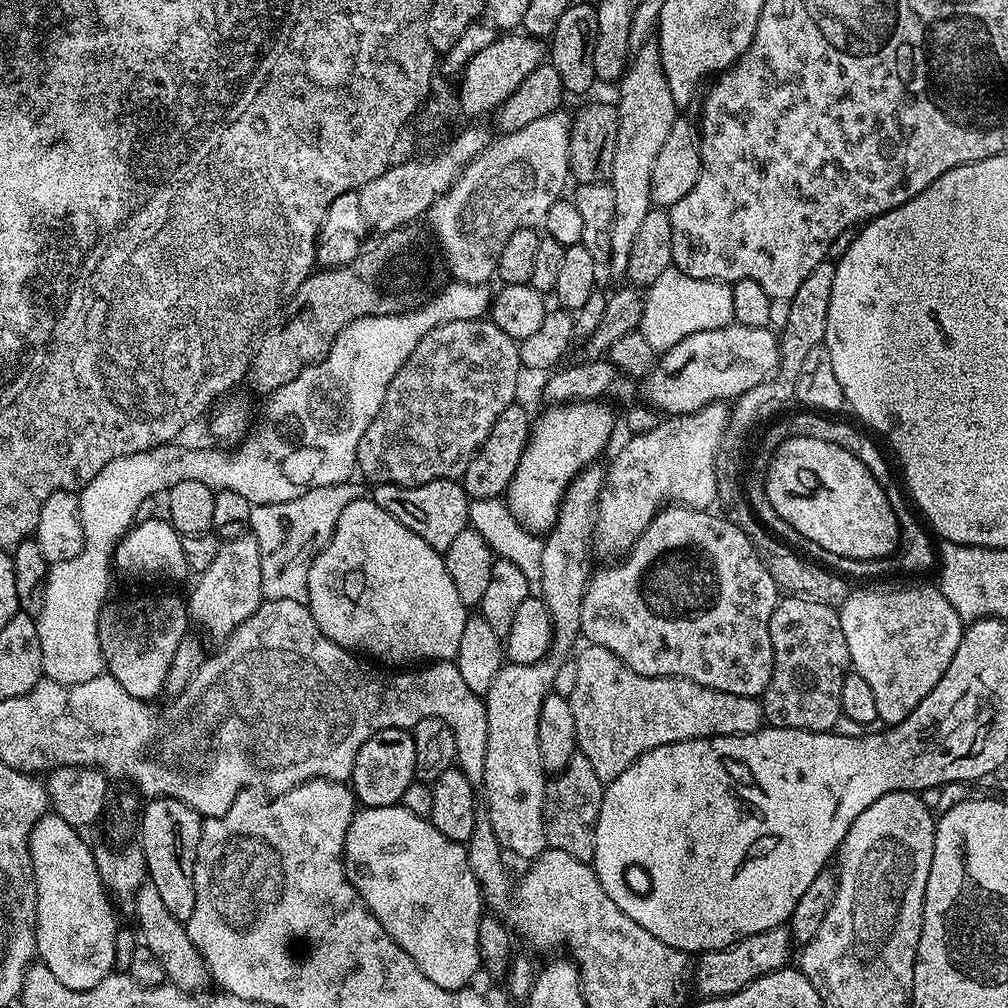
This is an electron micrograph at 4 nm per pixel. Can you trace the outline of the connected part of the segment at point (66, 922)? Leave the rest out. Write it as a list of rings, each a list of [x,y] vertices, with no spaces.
[[[46,814],[36,823],[34,830],[28,836],[28,845],[30,846],[30,858],[34,862],[34,882],[36,883],[36,956],[40,958],[48,958],[44,956],[56,956],[57,962],[64,964],[66,971],[80,972],[79,987],[89,988],[90,986],[98,986],[98,982],[102,982],[102,978],[109,976],[116,967],[116,963],[114,962],[114,938],[116,937],[118,921],[116,921],[116,912],[112,909],[113,901],[110,899],[102,878],[98,874],[93,845],[88,845],[80,836],[83,835],[81,835],[78,829],[70,826],[70,822],[65,822],[61,816]]]

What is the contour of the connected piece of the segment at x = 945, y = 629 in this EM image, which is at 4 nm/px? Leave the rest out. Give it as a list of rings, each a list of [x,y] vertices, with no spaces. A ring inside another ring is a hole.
[[[939,587],[932,588],[892,588],[883,592],[880,588],[864,588],[861,592],[849,591],[843,604],[838,608],[842,622],[842,634],[846,634],[846,646],[850,650],[851,667],[866,683],[878,705],[879,723],[884,726],[901,724],[938,686],[942,674],[946,674],[946,666],[954,658],[954,650],[958,650],[958,642],[962,642],[962,634],[966,627],[965,621],[950,606],[950,602],[940,593]]]

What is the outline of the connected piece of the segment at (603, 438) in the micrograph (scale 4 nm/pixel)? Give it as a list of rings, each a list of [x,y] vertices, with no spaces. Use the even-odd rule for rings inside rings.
[[[573,400],[571,404],[557,404],[535,417],[528,441],[524,446],[522,460],[518,462],[518,470],[508,486],[506,503],[519,524],[529,532],[546,534],[554,526],[564,491],[572,484],[575,476],[585,468],[595,465],[596,460],[604,452],[608,439],[612,436],[612,427],[617,427],[618,416],[612,413],[612,408],[599,400]]]

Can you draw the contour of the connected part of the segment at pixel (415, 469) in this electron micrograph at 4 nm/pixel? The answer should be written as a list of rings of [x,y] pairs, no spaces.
[[[491,318],[444,322],[430,330],[430,334],[414,346],[414,354],[406,358],[402,370],[394,374],[374,422],[366,426],[362,442],[358,442],[356,467],[359,475],[364,475],[372,486],[418,486],[435,480],[459,481],[466,474],[466,466],[470,466],[482,442],[486,442],[490,426],[498,422],[498,414],[502,414],[502,410],[517,399],[520,372],[518,341],[510,338],[506,330],[498,330]]]

